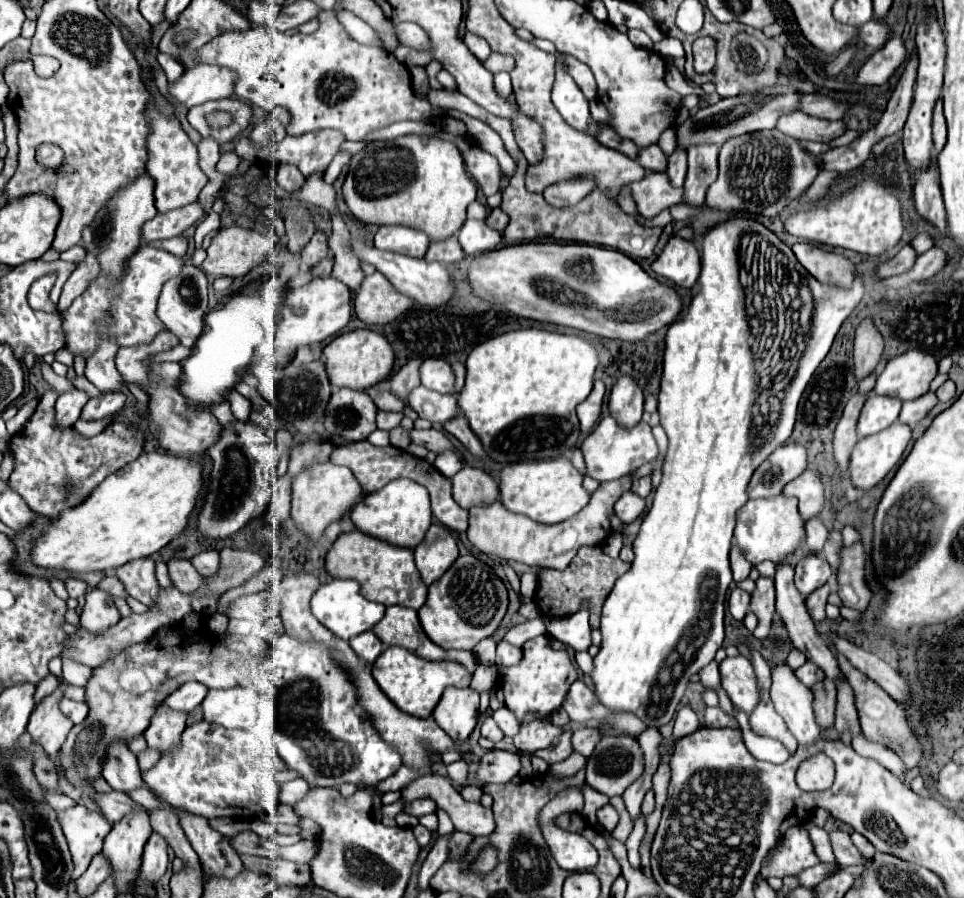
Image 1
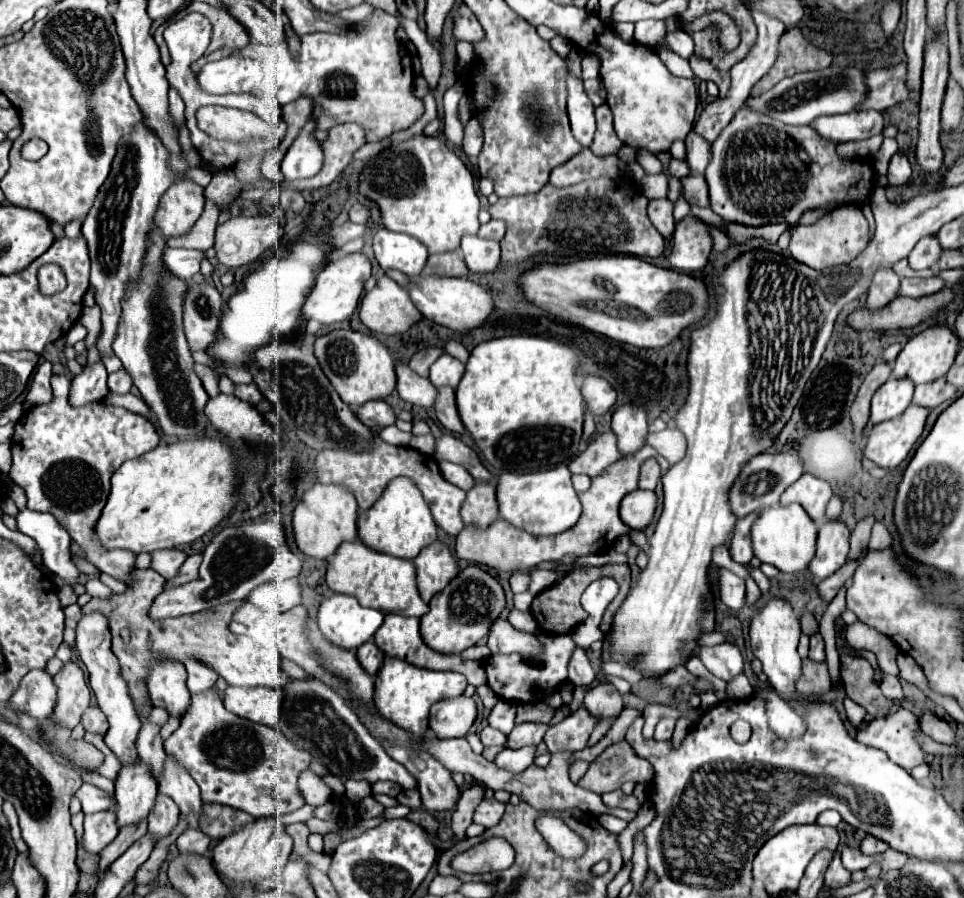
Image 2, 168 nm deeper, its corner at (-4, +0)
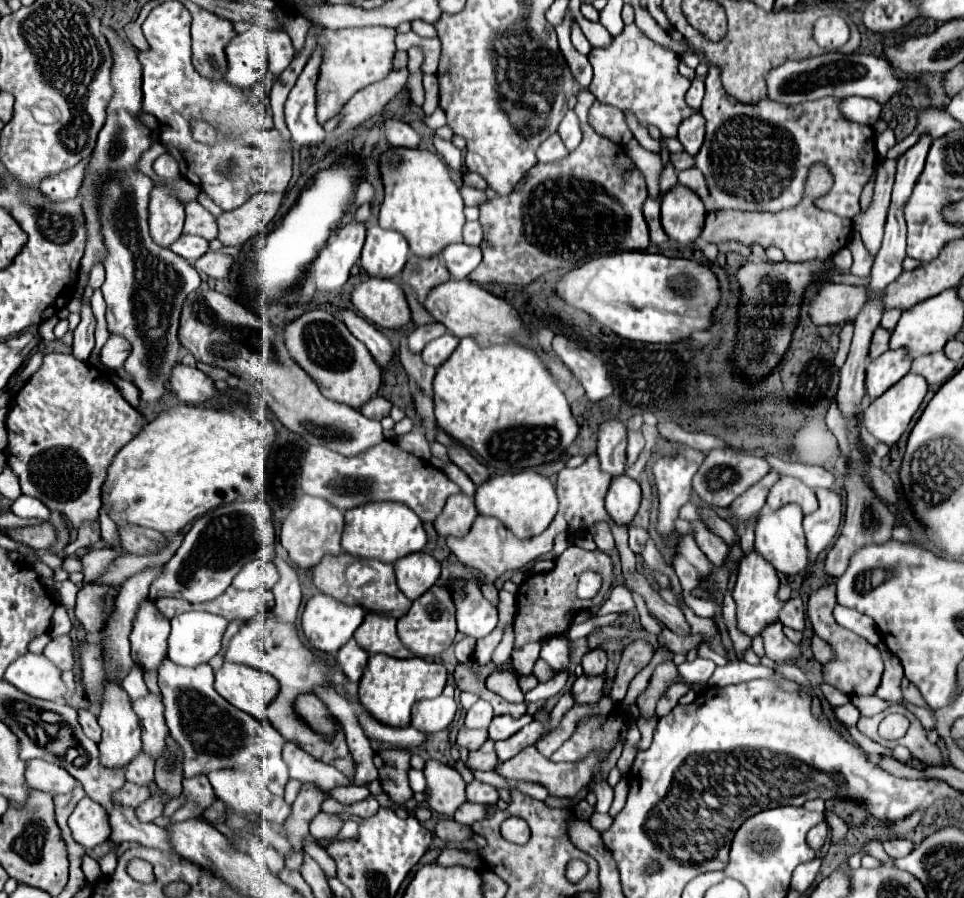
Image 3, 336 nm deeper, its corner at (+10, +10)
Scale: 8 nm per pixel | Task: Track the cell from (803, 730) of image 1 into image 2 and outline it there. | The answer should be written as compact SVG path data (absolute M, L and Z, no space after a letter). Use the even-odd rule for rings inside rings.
M770 600L764 608L758 610L750 624L750 644L754 656L762 662L762 672L768 676L768 684L786 700L800 700L796 692L796 682L800 678L802 658L796 652L800 638L800 622L792 614L792 608L784 600Z

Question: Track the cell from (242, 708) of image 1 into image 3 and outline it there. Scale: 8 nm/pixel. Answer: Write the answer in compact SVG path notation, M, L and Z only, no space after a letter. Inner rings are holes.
M224 662L216 672L214 688L238 710L254 716L256 720L264 720L266 708L278 694L278 680L268 672L258 672L258 668Z

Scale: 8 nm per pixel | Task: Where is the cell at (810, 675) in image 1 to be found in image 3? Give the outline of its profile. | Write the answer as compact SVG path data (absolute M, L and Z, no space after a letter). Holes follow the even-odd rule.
M792 596L788 602L784 602L780 622L784 626L792 626L794 630L804 630L804 604L800 596Z

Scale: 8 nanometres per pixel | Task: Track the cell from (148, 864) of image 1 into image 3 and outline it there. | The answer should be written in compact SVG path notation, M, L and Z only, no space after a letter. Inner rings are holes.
M144 750L138 752L138 756L126 766L126 778L128 782L154 788L154 760L150 760L150 756L146 756Z

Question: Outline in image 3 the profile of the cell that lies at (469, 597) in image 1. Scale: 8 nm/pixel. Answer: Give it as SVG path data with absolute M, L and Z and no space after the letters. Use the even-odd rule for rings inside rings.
M434 584L426 594L414 600L408 614L398 620L398 638L418 658L432 658L442 654L454 642L454 636L456 636L454 604L448 588L444 588L442 584Z

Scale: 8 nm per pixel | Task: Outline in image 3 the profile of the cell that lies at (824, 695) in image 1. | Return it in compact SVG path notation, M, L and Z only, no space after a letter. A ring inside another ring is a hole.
M778 620L778 624L770 624L770 628L766 628L766 632L762 632L766 656L772 658L774 662L786 662L786 660L796 658L800 654L798 646L784 636L782 628L784 626Z

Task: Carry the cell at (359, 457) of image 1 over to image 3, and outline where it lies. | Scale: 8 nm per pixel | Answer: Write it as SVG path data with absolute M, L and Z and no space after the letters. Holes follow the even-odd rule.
M390 440L352 458L332 452L330 448L310 446L304 456L300 484L306 494L324 498L338 510L350 510L366 502L400 502L414 510L422 522L434 522L448 496L460 492L440 468L434 468L430 462L412 454L404 454Z

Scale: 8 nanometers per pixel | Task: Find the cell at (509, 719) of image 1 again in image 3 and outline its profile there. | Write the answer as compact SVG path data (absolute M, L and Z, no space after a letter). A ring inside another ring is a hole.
M478 700L478 702L466 712L464 724L466 724L466 728L488 728L488 724L492 722L492 718L494 718L494 712L492 712L490 704L484 702L484 700Z

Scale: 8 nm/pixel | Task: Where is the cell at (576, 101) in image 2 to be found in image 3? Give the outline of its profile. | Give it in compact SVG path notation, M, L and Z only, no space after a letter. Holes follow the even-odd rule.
M568 110L568 114L564 116L564 120L560 122L558 134L560 134L562 142L566 144L568 152L572 152L574 148L578 148L578 144L582 140L582 132L580 132L580 124L578 124L578 118L576 118L574 110Z

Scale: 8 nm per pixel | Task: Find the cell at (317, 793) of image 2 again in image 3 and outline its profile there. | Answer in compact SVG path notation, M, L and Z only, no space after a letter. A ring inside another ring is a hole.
M290 740L284 742L282 760L288 766L290 778L296 778L300 782L312 782L320 786L322 790L332 790L338 786L352 786L352 782L334 766L310 758L306 752L302 752L302 748L294 746L294 742Z

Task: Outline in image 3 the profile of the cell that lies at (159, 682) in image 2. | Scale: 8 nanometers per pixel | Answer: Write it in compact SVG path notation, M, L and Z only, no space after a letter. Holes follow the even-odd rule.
M142 600L142 608L138 608L138 616L134 616L134 630L130 634L132 656L144 670L158 670L160 662L166 658L166 640L170 634L170 620L166 620L158 608L154 608L154 600Z

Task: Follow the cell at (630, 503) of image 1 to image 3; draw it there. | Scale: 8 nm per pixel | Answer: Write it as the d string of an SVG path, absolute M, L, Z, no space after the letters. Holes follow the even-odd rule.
M628 476L612 480L606 494L606 512L618 526L630 526L640 506L640 486Z

